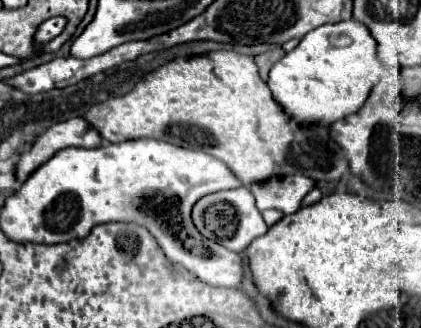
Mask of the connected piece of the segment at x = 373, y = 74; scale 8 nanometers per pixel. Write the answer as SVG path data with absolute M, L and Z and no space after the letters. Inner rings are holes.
M346 20L336 24L324 24L316 30L310 30L302 42L288 52L282 60L278 60L270 70L268 86L276 98L276 102L298 122L298 124L334 124L336 120L346 118L362 108L372 86L388 72L388 66L378 58L378 44L374 36L360 24L358 20ZM340 38L348 38L350 42L344 46Z

